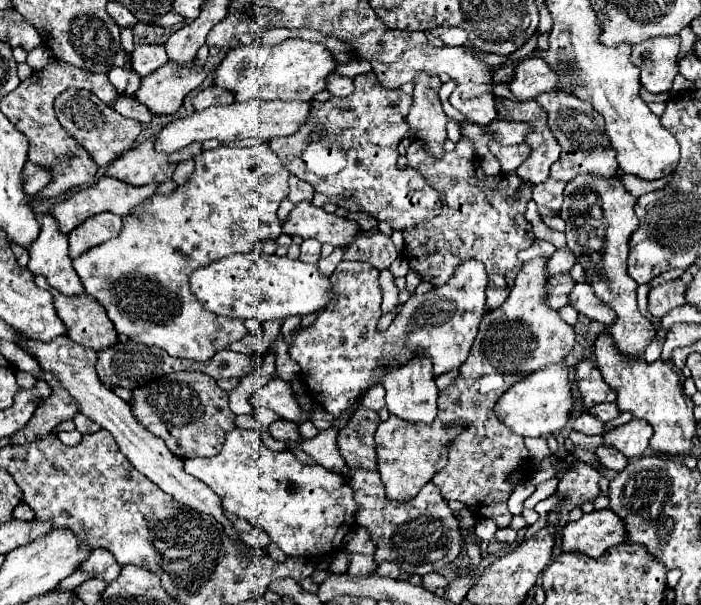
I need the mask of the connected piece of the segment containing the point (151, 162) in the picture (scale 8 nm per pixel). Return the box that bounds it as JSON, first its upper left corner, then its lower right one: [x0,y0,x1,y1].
[105,137,176,187]

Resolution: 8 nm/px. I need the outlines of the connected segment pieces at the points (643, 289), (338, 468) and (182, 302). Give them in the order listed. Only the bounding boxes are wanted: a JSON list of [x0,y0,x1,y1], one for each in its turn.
[[637,285,660,326],[297,399,361,477],[73,143,289,361]]

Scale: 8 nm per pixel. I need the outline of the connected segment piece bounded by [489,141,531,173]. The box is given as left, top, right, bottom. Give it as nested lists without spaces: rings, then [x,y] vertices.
[[[489,141],[489,149],[491,149],[491,153],[499,159],[499,163],[501,163],[501,169],[507,173],[507,171],[515,171],[525,159],[527,159],[527,155],[529,155],[529,145],[525,145],[525,143],[519,143],[519,145],[509,145],[509,147],[505,147],[505,145],[499,145],[497,141]]]

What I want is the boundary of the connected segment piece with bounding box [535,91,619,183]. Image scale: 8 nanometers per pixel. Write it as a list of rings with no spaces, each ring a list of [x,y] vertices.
[[[539,93],[535,101],[547,111],[547,125],[555,139],[561,145],[561,157],[551,167],[551,177],[557,181],[571,181],[581,173],[597,173],[601,177],[615,177],[617,169],[617,151],[611,149],[609,137],[605,135],[603,117],[593,111],[587,101],[579,101],[569,93]]]

